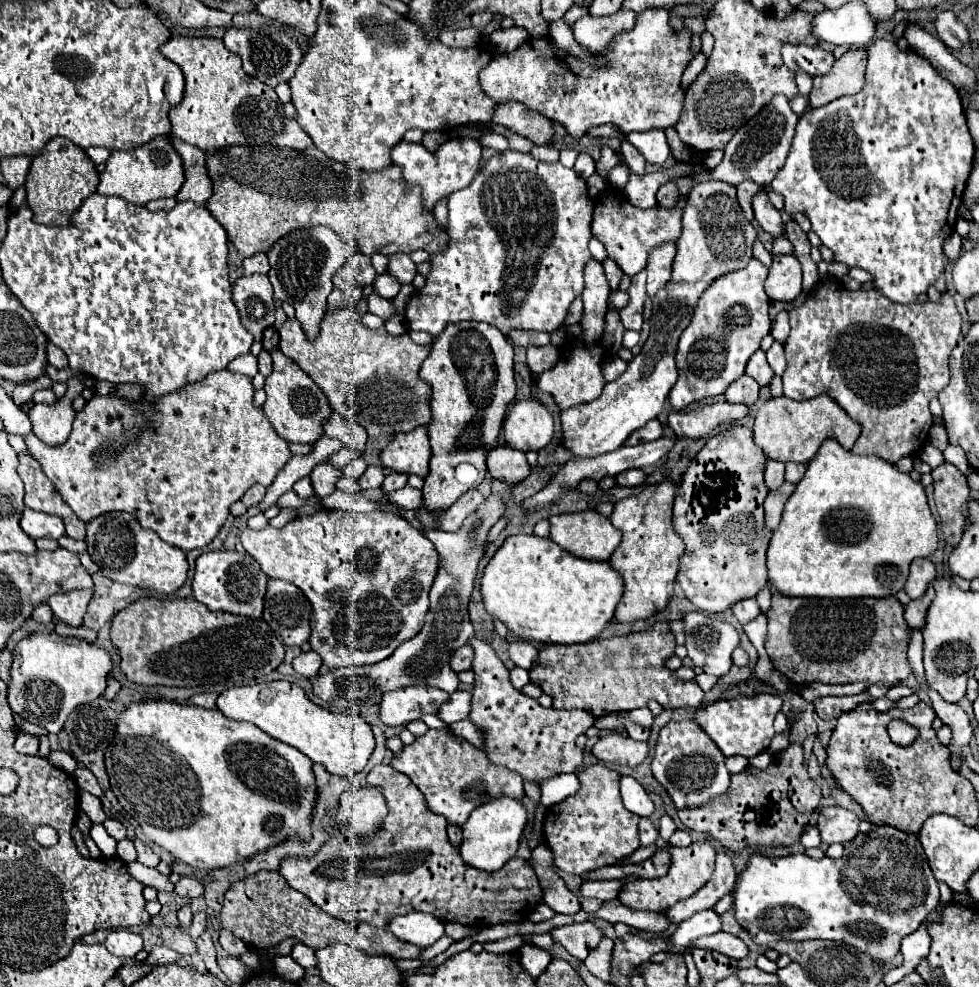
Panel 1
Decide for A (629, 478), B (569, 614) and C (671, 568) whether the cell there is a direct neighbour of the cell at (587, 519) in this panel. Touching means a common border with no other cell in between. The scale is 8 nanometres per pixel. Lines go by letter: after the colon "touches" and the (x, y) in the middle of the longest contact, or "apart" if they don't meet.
A: apart
B: touches (573, 554)
C: touches (620, 539)

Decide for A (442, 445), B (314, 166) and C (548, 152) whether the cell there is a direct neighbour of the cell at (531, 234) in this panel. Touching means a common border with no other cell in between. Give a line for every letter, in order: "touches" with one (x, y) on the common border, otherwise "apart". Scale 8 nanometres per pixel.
A: touches (473, 320)
B: touches (439, 252)
C: touches (542, 161)

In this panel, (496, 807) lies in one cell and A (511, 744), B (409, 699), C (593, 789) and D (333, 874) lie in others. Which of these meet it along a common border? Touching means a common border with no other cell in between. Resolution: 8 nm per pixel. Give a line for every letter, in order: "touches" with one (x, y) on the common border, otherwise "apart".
A: apart
B: apart
C: apart
D: touches (481, 869)

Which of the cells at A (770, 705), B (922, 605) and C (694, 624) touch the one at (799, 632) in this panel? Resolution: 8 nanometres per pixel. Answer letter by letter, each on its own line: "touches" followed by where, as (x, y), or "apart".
A: apart
B: touches (905, 618)
C: apart

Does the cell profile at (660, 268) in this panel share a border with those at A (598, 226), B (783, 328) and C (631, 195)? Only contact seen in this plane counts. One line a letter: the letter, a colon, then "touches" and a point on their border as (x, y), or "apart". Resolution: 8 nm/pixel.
A: touches (653, 248)
B: apart
C: apart

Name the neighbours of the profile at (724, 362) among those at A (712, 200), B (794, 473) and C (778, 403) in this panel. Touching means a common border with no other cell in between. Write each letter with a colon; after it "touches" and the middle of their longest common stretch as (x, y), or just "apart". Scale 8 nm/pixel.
A: touches (690, 319)
B: apart
C: apart

